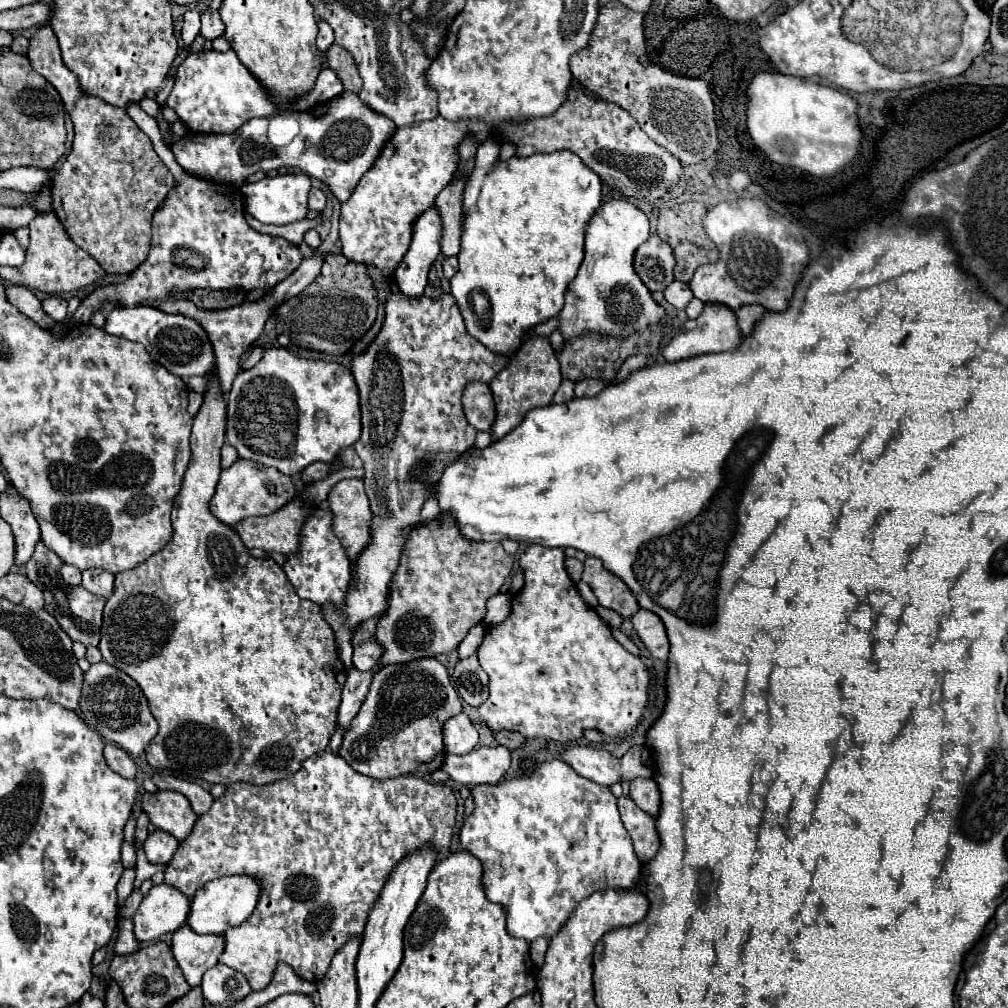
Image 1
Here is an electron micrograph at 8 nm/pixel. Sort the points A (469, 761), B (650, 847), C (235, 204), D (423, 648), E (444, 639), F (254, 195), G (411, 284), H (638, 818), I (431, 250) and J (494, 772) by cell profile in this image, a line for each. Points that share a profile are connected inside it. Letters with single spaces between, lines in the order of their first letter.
A J
B H
C
D E
F
G I

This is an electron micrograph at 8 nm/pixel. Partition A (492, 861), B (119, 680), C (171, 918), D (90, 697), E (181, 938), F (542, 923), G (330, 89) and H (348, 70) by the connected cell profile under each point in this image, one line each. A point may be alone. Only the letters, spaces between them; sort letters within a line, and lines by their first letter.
A F
B D
C
E
G
H

